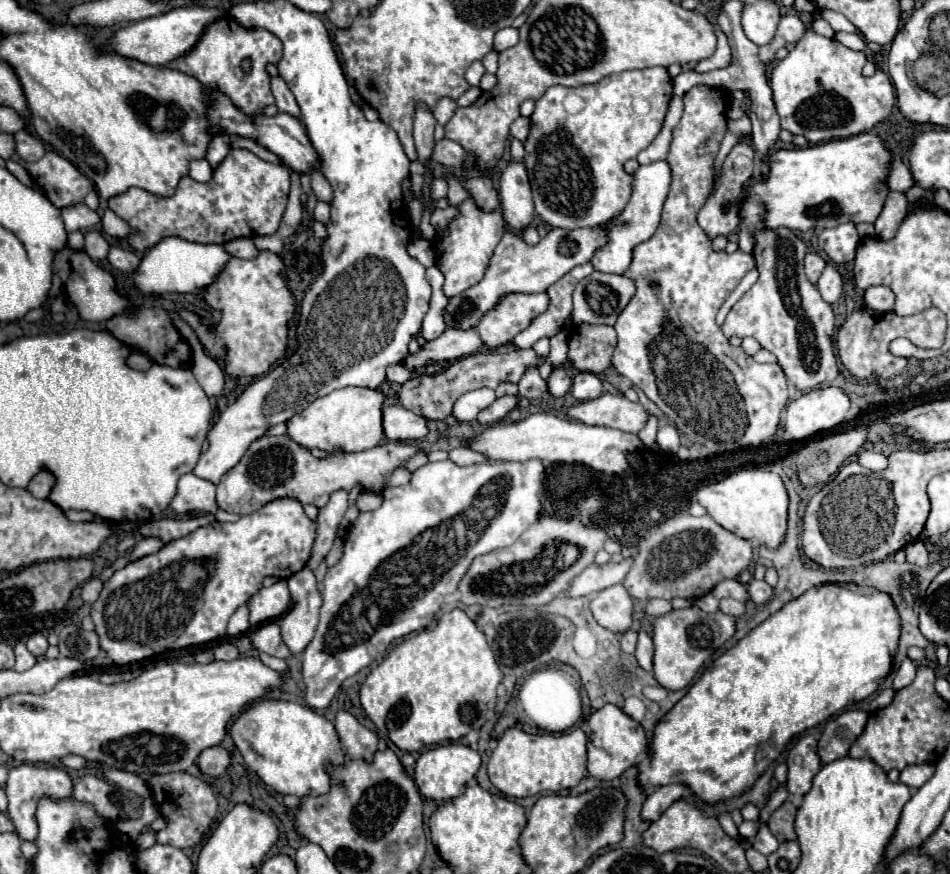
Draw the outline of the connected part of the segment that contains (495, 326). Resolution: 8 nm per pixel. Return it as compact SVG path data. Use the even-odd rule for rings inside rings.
M506 294L500 302L480 318L478 332L488 348L508 344L518 332L548 310L548 294Z

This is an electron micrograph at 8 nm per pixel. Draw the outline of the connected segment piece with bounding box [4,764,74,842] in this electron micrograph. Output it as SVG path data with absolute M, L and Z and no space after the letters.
M16 766L8 772L8 782L4 786L8 794L8 814L16 826L16 832L22 840L36 840L36 806L40 804L40 798L56 798L56 802L72 798L72 778L66 770L60 766Z

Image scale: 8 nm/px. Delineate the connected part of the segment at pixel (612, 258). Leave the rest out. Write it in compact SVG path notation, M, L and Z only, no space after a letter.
M660 160L660 162L640 166L632 178L634 178L632 180L632 196L630 196L624 212L616 220L612 220L608 244L604 248L600 248L596 252L596 256L592 258L594 268L600 270L600 272L624 274L628 270L630 262L632 262L632 248L636 244L648 240L656 232L656 226L660 224L662 204L664 204L664 200L668 196L670 182L672 182L672 170L670 170L668 162Z

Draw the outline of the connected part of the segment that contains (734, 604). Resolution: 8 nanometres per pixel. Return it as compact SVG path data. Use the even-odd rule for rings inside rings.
M722 598L720 600L720 610L724 612L724 614L730 614L730 616L742 616L744 614L744 604L742 602L738 602L738 600L734 600L734 598Z

